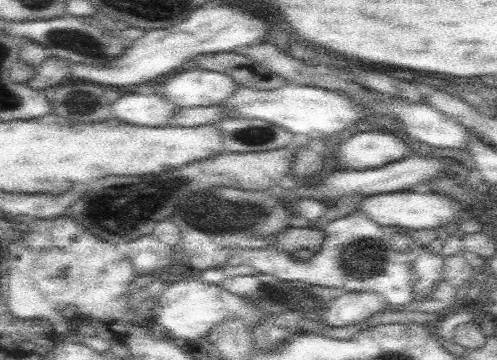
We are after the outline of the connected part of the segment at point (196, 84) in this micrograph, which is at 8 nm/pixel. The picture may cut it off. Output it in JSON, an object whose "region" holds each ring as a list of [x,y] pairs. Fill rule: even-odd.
{"region":[[[189,70],[162,80],[167,82],[156,87],[177,108],[220,105],[239,85],[232,76],[211,70]]]}

